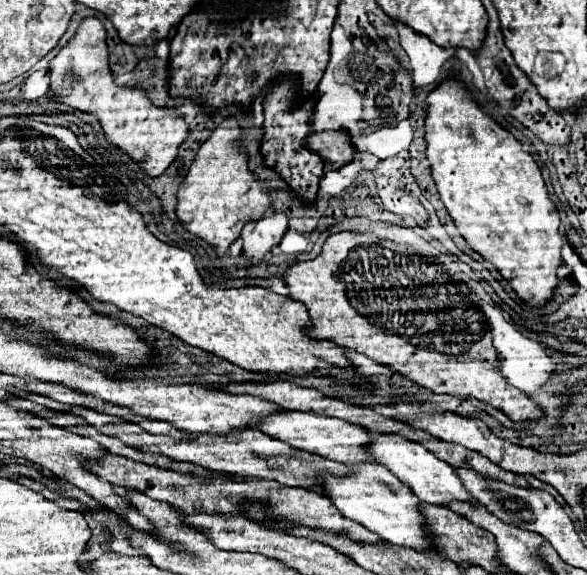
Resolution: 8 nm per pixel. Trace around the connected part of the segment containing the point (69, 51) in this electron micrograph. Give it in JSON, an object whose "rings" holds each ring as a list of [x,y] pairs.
{"rings":[[[95,17],[83,19],[77,35],[55,55],[53,61],[49,61],[49,97],[75,111],[93,113],[111,145],[137,161],[149,177],[159,177],[177,157],[177,149],[185,141],[189,125],[183,117],[175,117],[175,109],[155,107],[149,101],[147,91],[115,85],[107,55],[103,25]]]}

